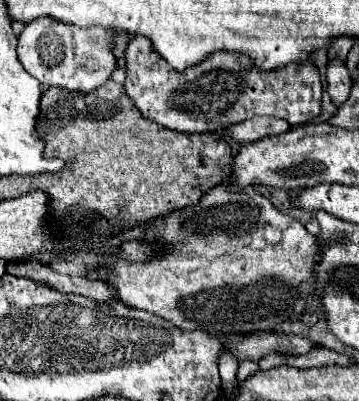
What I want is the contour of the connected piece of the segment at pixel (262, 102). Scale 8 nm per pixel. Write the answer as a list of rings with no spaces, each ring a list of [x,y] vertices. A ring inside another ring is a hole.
[[[134,37],[130,45],[126,47],[126,93],[132,97],[134,105],[146,115],[148,119],[160,123],[162,127],[170,127],[182,133],[206,133],[206,131],[220,131],[230,125],[236,125],[238,121],[246,121],[256,115],[270,115],[278,119],[290,121],[290,125],[306,125],[312,123],[320,115],[320,101],[322,101],[322,81],[320,81],[320,69],[314,65],[312,59],[308,59],[304,65],[300,63],[288,63],[284,67],[278,67],[274,71],[262,71],[256,69],[252,59],[248,55],[236,55],[228,51],[214,53],[206,57],[204,61],[184,69],[176,71],[172,69],[164,57],[160,57],[148,37]]]

